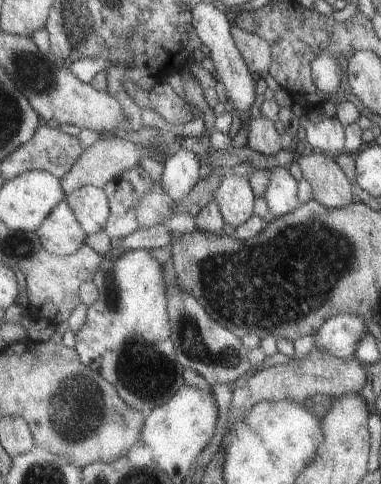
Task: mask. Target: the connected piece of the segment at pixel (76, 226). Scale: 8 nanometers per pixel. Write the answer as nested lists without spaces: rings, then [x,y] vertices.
[[[67,199],[58,203],[36,232],[46,251],[60,256],[76,253],[87,235]]]

